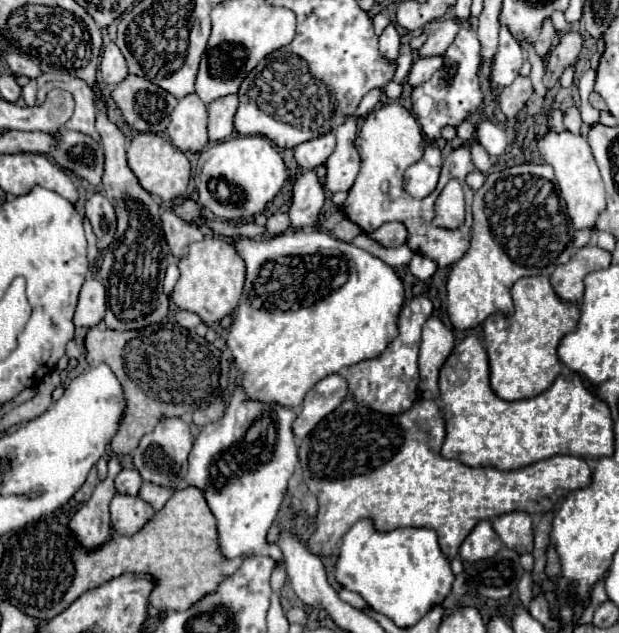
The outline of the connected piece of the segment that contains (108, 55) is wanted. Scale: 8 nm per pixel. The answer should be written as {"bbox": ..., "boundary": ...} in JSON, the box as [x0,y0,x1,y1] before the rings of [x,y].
{"bbox":[101,43,127,85],"boundary":[[[107,43],[101,57],[101,75],[109,85],[117,85],[127,77],[127,65],[125,59],[115,43]]]}

